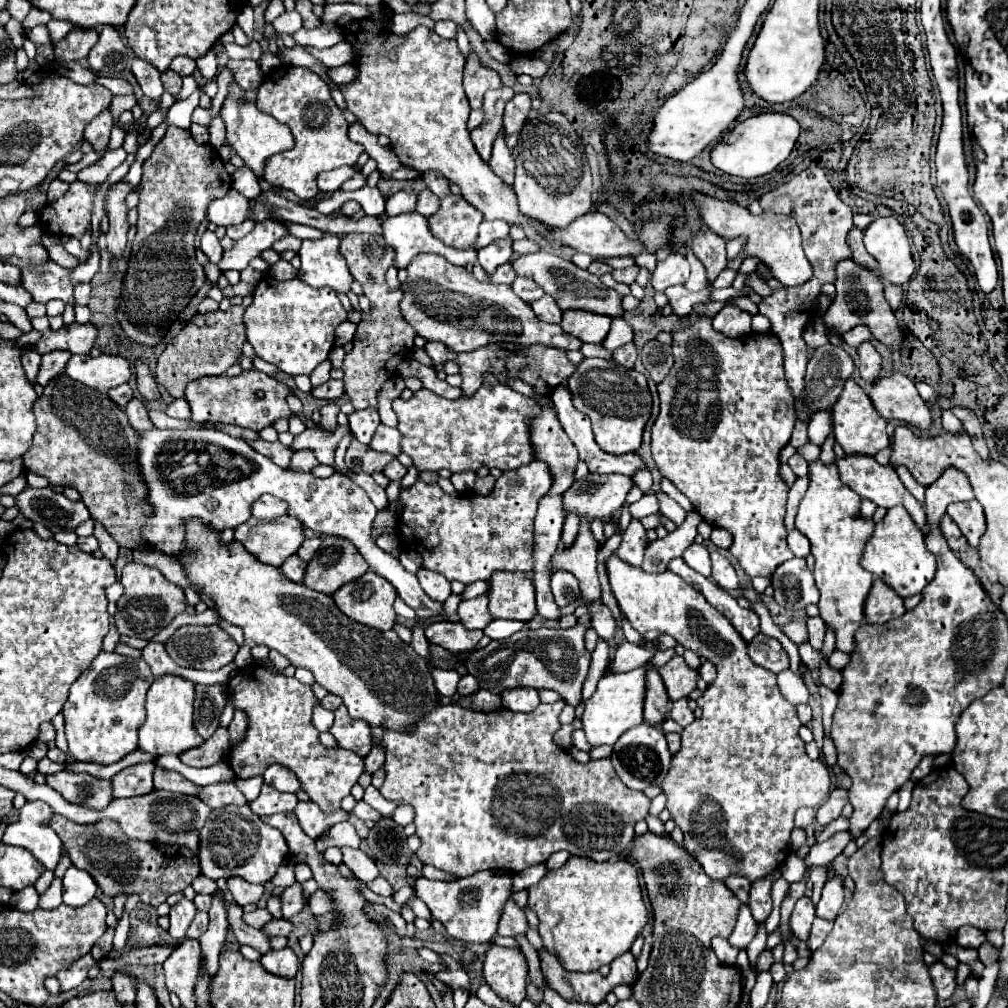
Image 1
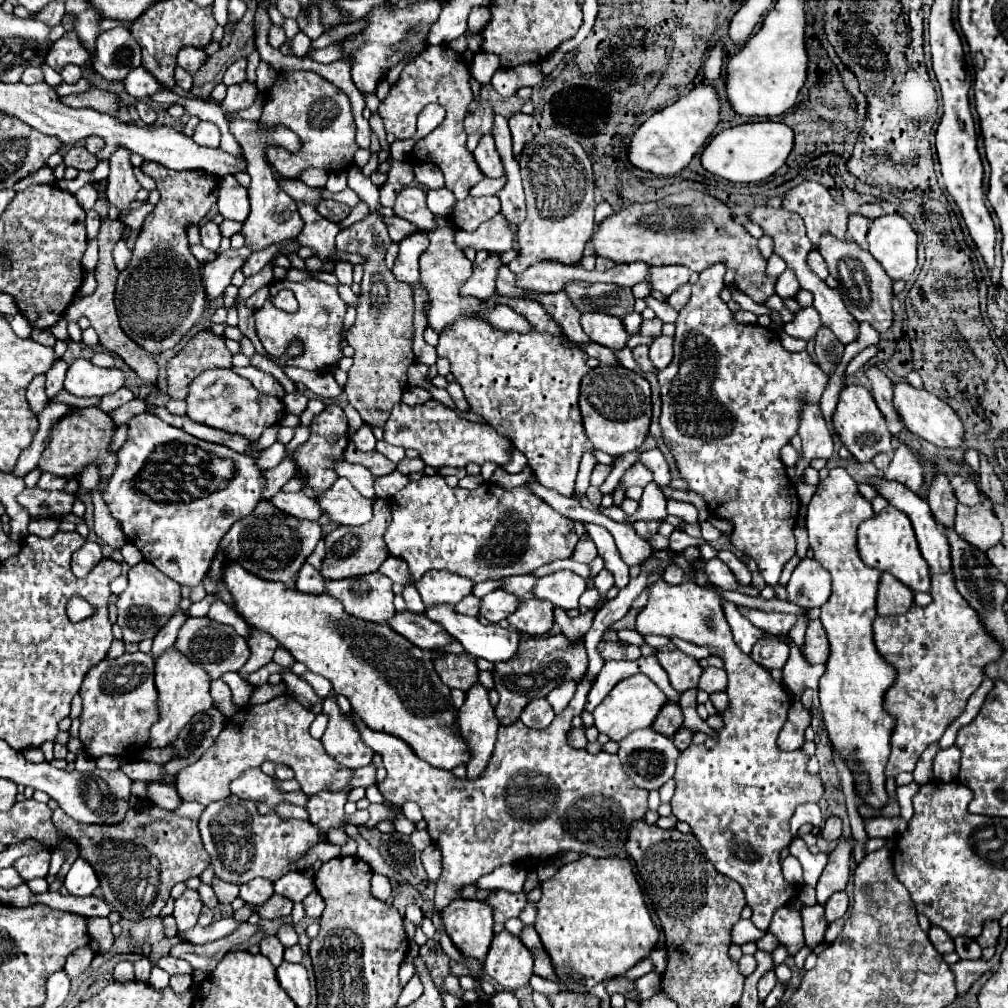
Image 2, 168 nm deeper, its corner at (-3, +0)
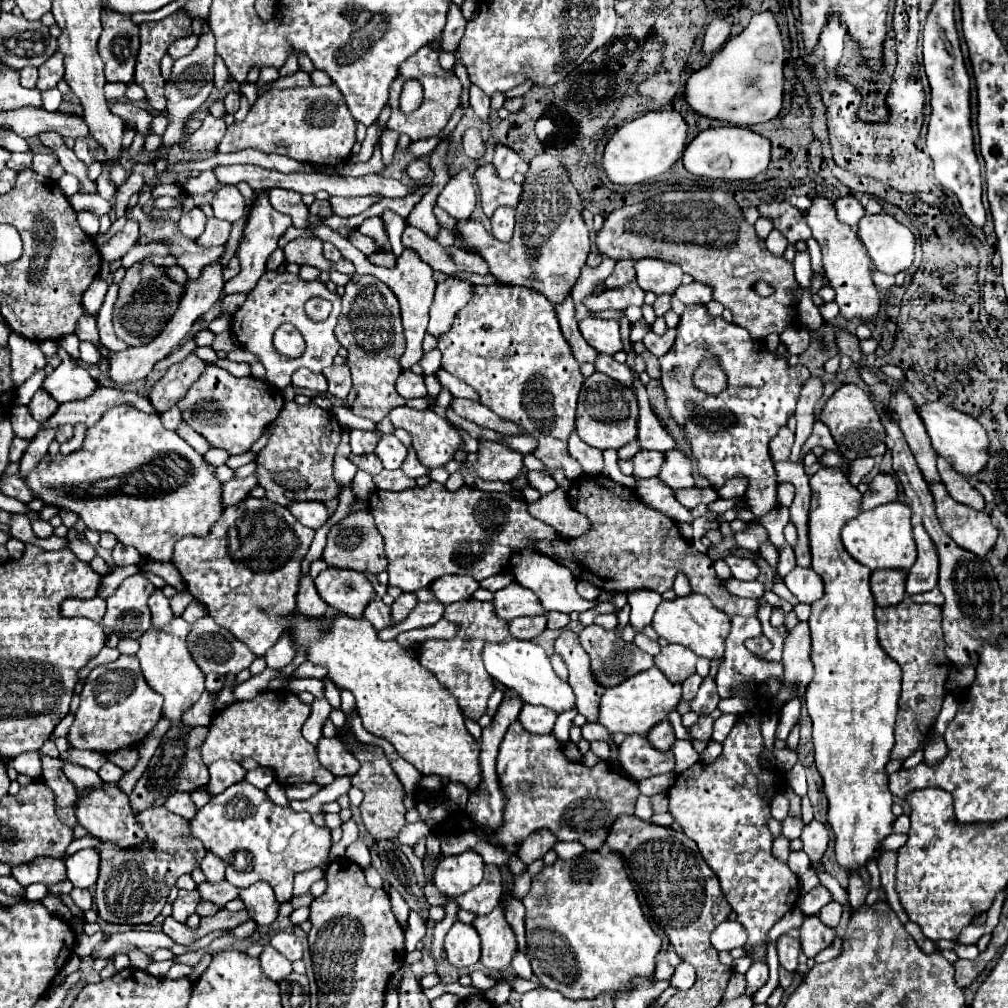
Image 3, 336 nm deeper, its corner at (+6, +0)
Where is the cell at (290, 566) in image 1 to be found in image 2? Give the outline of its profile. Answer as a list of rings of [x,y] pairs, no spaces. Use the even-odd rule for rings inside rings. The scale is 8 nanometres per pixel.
[[[306,562],[306,564],[302,566],[300,576],[298,576],[296,590],[302,592],[302,594],[314,594],[314,596],[320,596],[320,594],[326,592],[326,582],[324,582],[322,574]]]

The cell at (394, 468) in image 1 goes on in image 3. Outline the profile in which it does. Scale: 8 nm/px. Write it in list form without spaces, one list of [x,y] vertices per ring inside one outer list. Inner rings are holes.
[[[413,448],[409,450],[409,454],[407,454],[407,458],[405,458],[405,462],[403,462],[401,470],[403,470],[403,472],[405,472],[405,476],[409,476],[409,478],[419,478],[419,476],[429,474],[429,470],[427,470],[419,460],[417,460],[417,456],[415,456],[415,450],[413,450]]]

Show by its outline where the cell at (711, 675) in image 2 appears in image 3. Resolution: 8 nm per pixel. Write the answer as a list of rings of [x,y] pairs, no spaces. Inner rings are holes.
[[[707,676],[691,702],[691,710],[695,710],[697,714],[711,714],[717,708],[717,702],[719,702],[717,686],[713,684],[713,676]]]

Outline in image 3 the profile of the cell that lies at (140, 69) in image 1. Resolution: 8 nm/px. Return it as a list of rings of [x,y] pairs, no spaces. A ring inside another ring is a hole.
[[[107,82],[105,84],[105,96],[107,100],[121,100],[127,92],[129,84],[113,84],[113,82]]]

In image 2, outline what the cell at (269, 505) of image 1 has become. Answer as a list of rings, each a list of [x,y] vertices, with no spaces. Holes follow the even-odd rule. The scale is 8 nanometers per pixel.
[[[278,492],[270,502],[276,504],[278,508],[282,508],[282,512],[302,518],[302,520],[318,522],[318,518],[322,516],[322,508],[320,508],[318,500],[314,496],[310,496],[308,492],[294,492],[294,494]]]

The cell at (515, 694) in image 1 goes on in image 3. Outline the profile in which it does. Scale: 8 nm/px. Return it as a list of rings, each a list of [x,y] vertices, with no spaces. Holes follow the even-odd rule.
[[[523,704],[519,714],[519,722],[523,724],[523,728],[533,734],[549,734],[553,730],[555,720],[557,720],[557,714],[545,706]]]

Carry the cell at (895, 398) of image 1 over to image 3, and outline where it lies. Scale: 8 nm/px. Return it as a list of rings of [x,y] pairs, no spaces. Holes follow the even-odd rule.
[[[927,402],[923,406],[917,406],[917,414],[921,416],[921,420],[925,424],[925,430],[931,438],[935,452],[939,456],[943,456],[945,460],[949,460],[949,464],[953,464],[953,468],[957,472],[975,474],[987,466],[989,438],[987,438],[987,432],[983,430],[983,426],[975,418],[971,418],[943,402]]]

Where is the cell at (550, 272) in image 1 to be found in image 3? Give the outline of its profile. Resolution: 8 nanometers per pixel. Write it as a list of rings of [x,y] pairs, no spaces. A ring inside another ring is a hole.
[[[629,282],[621,288],[603,290],[599,294],[589,294],[583,304],[589,312],[601,312],[601,310],[625,310],[629,306],[641,306],[643,304],[643,290],[637,286],[637,282]]]

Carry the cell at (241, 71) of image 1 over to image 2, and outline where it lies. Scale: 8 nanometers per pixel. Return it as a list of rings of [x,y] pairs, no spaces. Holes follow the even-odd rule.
[[[244,82],[240,86],[228,86],[228,94],[222,102],[224,114],[232,116],[232,114],[238,114],[240,110],[252,106],[252,102],[256,100],[256,94],[258,94],[256,86],[248,84],[248,82]]]

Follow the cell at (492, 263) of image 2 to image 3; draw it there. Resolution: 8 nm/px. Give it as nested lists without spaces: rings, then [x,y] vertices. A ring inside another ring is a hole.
[[[449,276],[445,282],[439,282],[431,306],[431,320],[427,332],[435,338],[445,334],[451,328],[455,314],[469,302],[469,296],[473,296],[473,288],[475,286],[471,282],[455,276]]]

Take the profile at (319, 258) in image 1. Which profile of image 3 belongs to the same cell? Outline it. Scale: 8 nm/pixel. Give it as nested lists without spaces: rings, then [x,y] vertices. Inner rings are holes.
[[[271,188],[267,194],[269,194],[269,200],[271,200],[275,210],[279,210],[279,212],[283,212],[283,214],[293,218],[295,228],[301,228],[301,230],[307,228],[309,210],[303,204],[301,194],[289,192],[289,190],[283,190],[283,188]]]

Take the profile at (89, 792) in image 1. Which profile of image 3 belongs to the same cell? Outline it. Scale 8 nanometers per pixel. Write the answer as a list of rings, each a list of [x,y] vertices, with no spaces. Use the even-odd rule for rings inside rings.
[[[103,782],[101,786],[93,786],[93,788],[83,788],[85,792],[81,796],[77,796],[77,802],[73,806],[77,822],[93,836],[105,840],[105,842],[113,842],[121,848],[129,848],[129,846],[137,846],[143,838],[145,832],[141,830],[141,826],[135,820],[135,814],[129,806],[129,796],[125,792],[121,792],[121,788],[117,788],[117,784],[113,782]]]

